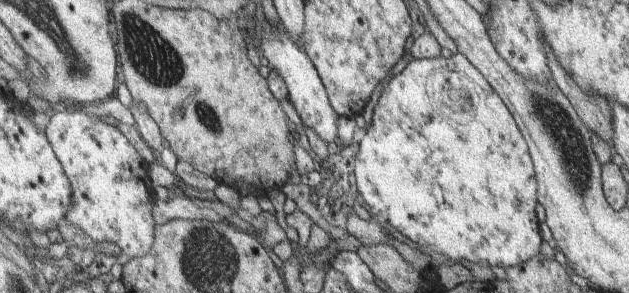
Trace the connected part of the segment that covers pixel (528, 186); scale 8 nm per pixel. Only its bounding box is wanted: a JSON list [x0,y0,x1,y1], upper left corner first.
[356,52,544,269]

